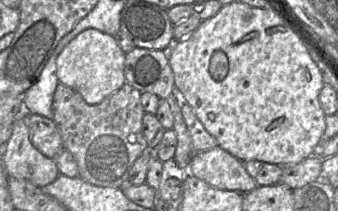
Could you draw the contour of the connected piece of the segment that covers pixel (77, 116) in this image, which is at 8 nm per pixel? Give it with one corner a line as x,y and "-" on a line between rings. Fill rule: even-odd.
58,83
53,96
53,121
57,125
63,145
76,159
79,177
102,187
121,188
122,183
128,178
135,161
148,147
143,134
143,116
145,110
141,103
141,94
138,89
125,83
118,91
105,98
96,105
88,104
76,90
62,83

